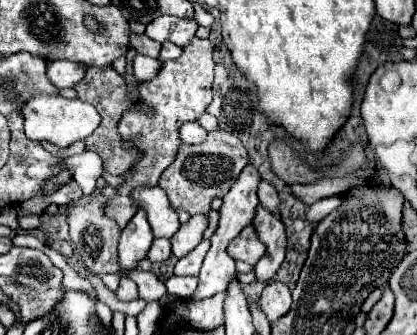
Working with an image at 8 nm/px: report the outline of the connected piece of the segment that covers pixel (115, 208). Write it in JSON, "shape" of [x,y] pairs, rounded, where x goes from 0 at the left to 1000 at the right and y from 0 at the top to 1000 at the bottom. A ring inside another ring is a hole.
{"shape":[[[465,113],[436,155],[432,173],[403,179],[388,191],[374,233],[355,245],[331,245],[331,310],[355,316],[360,334],[341,328],[307,328],[288,370],[283,400],[302,424],[321,424],[321,436],[336,448],[336,472],[317,490],[307,513],[293,519],[293,549],[278,561],[278,579],[254,597],[254,645],[269,651],[283,681],[293,687],[312,651],[326,639],[331,615],[317,591],[321,561],[336,555],[374,555],[384,519],[417,484],[427,442],[436,436],[432,418],[432,376],[475,358],[494,322],[508,304],[508,239],[513,239],[513,137],[504,119]]]}

